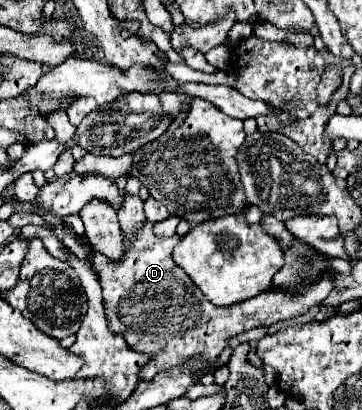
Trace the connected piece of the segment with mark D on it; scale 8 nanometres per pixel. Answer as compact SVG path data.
M146 221L134 233L134 239L122 235L126 251L118 263L110 263L110 259L98 251L94 251L92 257L92 265L102 285L110 331L122 335L132 351L152 357L152 361L140 371L140 379L144 381L174 367L194 367L196 361L214 361L228 345L230 337L254 327L272 327L280 321L296 319L310 307L322 305L326 295L334 289L334 279L330 279L330 275L320 275L318 283L310 283L302 295L268 289L248 301L216 307L172 261L172 249L178 245L180 235L158 239L152 227L154 223Z

